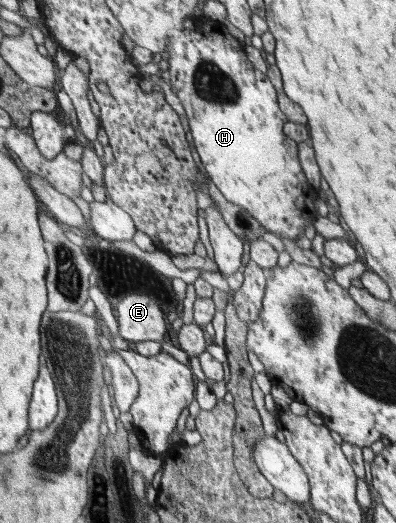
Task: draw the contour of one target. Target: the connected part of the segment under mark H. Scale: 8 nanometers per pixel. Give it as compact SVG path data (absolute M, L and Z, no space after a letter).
M208 17L196 19L195 22L194 31L170 30L169 43L164 51L169 56L169 81L185 110L200 164L225 197L250 212L266 230L278 237L297 239L303 236L304 226L313 223L318 215L318 192L308 185L299 157L299 142L285 133L289 117L282 112L276 87L266 74L250 62L244 52L244 44L233 38L224 24Z

